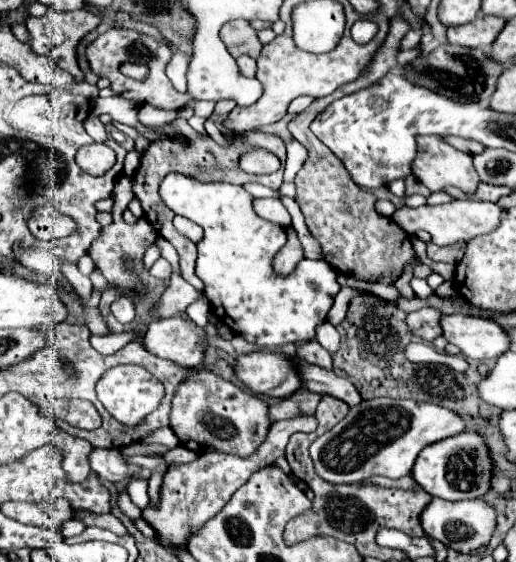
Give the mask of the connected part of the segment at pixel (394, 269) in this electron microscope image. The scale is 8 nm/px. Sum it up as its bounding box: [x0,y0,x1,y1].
[289,17,421,285]

